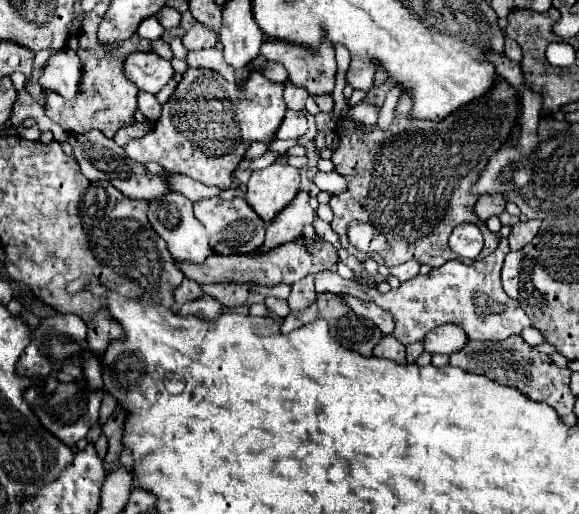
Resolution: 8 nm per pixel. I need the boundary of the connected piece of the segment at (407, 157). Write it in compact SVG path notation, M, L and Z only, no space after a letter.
M498 77L492 91L488 91L482 99L460 107L460 111L454 111L454 115L448 115L436 123L410 117L412 97L408 95L408 91L402 91L396 105L394 121L388 129L380 129L378 125L364 125L352 121L350 117L340 117L336 123L336 135L340 143L332 151L332 161L336 165L336 171L348 183L346 183L346 191L330 199L330 207L334 211L332 229L338 235L346 235L350 221L366 221L372 227L376 227L388 241L388 251L376 253L372 257L376 263L390 267L390 265L400 265L410 259L416 259L420 265L430 265L434 269L454 259L454 253L448 247L448 235L452 233L452 229L460 223L474 223L480 227L486 239L480 257L490 255L498 247L500 237L496 233L490 233L486 223L480 221L478 215L474 213L474 205L478 197L472 193L472 187L478 181L482 169L488 165L488 159L510 137L518 121L520 103L522 103L520 91L516 91L512 85L508 85L508 81Z

